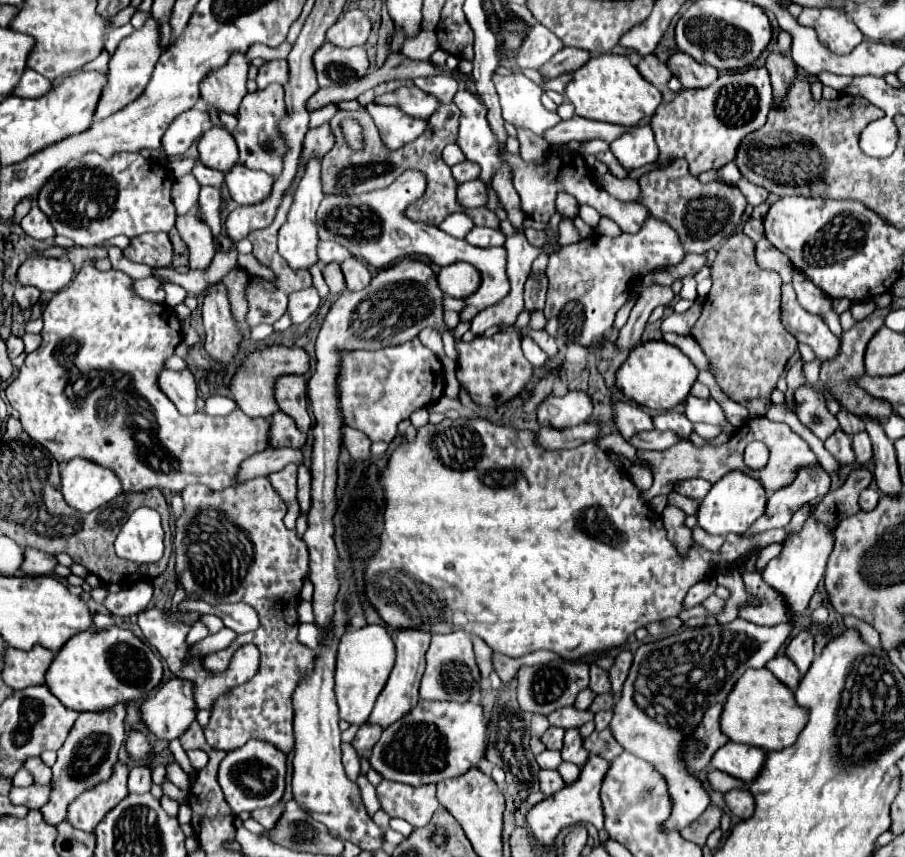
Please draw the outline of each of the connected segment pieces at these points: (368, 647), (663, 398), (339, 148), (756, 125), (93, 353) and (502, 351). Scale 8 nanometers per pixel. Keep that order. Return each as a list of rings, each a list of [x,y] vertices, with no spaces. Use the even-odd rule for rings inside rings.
[[[363,626],[359,630],[345,632],[339,640],[337,670],[335,670],[335,694],[341,720],[349,724],[367,722],[377,696],[385,688],[385,682],[395,664],[395,644],[391,634],[383,626]]]
[[[649,340],[637,346],[625,360],[625,364],[617,372],[617,386],[623,394],[627,394],[631,400],[639,402],[641,406],[653,408],[657,412],[673,410],[681,406],[691,390],[691,386],[697,380],[697,368],[693,362],[673,344],[667,344],[665,340]]]
[[[447,104],[447,106],[441,106],[441,110],[437,110],[437,114],[433,114],[433,118],[427,122],[427,128],[425,132],[405,144],[401,150],[397,152],[389,152],[381,138],[379,138],[379,132],[377,132],[377,126],[373,122],[373,118],[363,110],[363,112],[347,112],[347,110],[339,110],[333,118],[331,118],[331,132],[335,136],[335,146],[329,154],[325,154],[323,162],[321,162],[321,184],[323,184],[323,194],[327,196],[333,196],[333,194],[343,194],[343,196],[353,196],[353,194],[365,194],[365,192],[371,192],[371,190],[377,190],[377,188],[385,188],[389,186],[397,176],[401,176],[405,170],[409,168],[417,168],[421,170],[429,184],[427,184],[427,192],[421,200],[417,200],[415,204],[411,204],[407,210],[405,210],[405,216],[415,220],[415,222],[425,222],[425,224],[433,224],[433,226],[439,226],[443,222],[443,218],[447,218],[449,214],[453,212],[465,212],[467,216],[471,216],[473,224],[475,226],[489,226],[489,228],[499,228],[499,220],[495,216],[493,210],[481,206],[481,208],[463,208],[457,200],[457,182],[455,178],[451,176],[451,168],[443,162],[441,158],[441,152],[447,144],[455,142],[457,140],[457,130],[459,130],[459,108],[455,104]],[[347,116],[355,116],[359,118],[359,122],[363,124],[363,134],[365,134],[365,152],[353,152],[341,138],[341,130],[339,130],[339,122],[341,118],[347,118]]]
[[[749,68],[745,72],[721,72],[719,78],[699,90],[681,90],[673,102],[663,102],[651,118],[655,142],[659,146],[657,162],[683,158],[697,176],[705,170],[717,170],[735,160],[747,134],[763,128],[771,110],[771,82],[767,68]]]
[[[93,264],[83,266],[73,282],[47,302],[41,338],[41,346],[27,354],[19,376],[7,386],[5,394],[19,412],[23,430],[45,446],[59,464],[85,458],[105,466],[115,472],[123,492],[149,488],[183,492],[189,484],[221,490],[233,484],[239,462],[269,448],[269,422],[265,418],[249,418],[241,410],[215,418],[201,412],[183,416],[157,390],[157,374],[163,362],[183,340],[181,324],[173,310],[135,296],[131,292],[131,278],[119,270],[101,272]]]
[[[517,328],[499,330],[489,338],[477,336],[473,338],[473,342],[457,340],[455,348],[461,356],[457,362],[457,374],[461,376],[459,384],[469,392],[475,404],[497,408],[513,400],[519,394],[519,390],[527,386],[533,374],[533,366],[527,362],[519,346],[521,346],[521,332]]]

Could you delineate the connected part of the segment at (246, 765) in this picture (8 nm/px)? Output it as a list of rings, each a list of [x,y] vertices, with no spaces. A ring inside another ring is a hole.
[[[249,740],[245,746],[227,752],[219,766],[219,786],[225,794],[227,804],[233,814],[251,812],[255,808],[273,806],[281,800],[285,792],[285,774],[287,774],[287,754],[263,740]]]

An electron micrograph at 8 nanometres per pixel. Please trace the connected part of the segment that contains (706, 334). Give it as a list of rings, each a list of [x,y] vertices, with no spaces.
[[[735,232],[719,248],[711,264],[713,286],[691,336],[709,356],[721,390],[729,398],[743,402],[743,398],[737,398],[741,392],[751,418],[757,418],[765,416],[771,404],[771,392],[785,372],[787,360],[797,350],[797,340],[781,324],[781,278],[757,266],[753,246],[755,242],[749,236]]]

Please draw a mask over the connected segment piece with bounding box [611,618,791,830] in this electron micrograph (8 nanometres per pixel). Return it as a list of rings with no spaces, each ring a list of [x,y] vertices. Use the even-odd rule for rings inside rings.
[[[735,618],[729,624],[709,622],[701,628],[643,644],[635,652],[623,696],[615,704],[611,730],[625,750],[649,762],[665,778],[673,802],[665,828],[683,830],[695,822],[699,812],[705,812],[711,802],[703,782],[693,776],[683,762],[685,738],[699,726],[711,702],[725,702],[727,694],[747,668],[763,668],[777,656],[777,650],[787,640],[789,632],[789,622],[757,626],[743,618]]]

